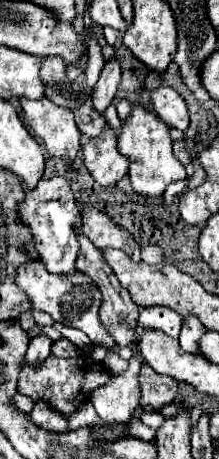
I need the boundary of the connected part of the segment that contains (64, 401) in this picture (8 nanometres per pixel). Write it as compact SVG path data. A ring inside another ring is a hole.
M83 353L81 357L71 357L71 359L59 359L59 357L49 357L45 363L39 365L27 365L23 361L23 371L21 379L17 385L17 391L23 395L29 395L33 401L45 399L53 409L57 409L63 415L71 415L81 407L81 403L89 401L89 395L101 387L107 385L115 373L111 373L103 363L97 363L95 359L89 357L89 353Z

